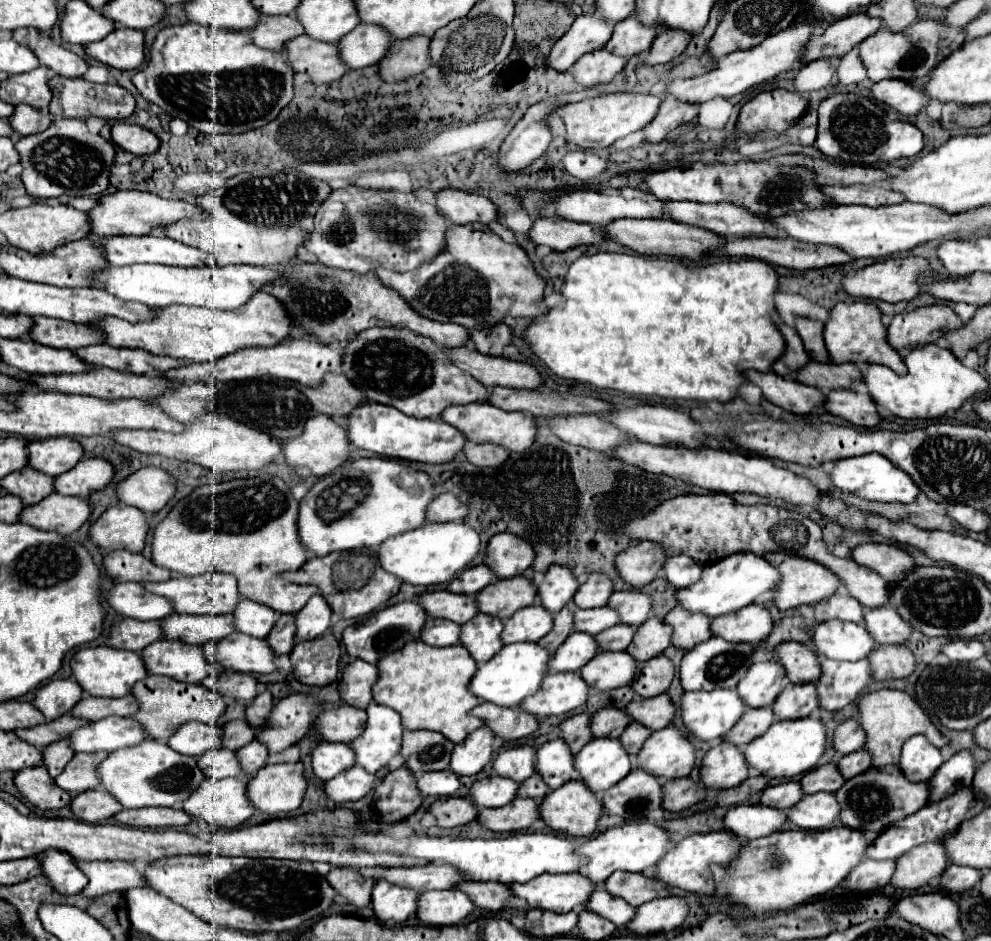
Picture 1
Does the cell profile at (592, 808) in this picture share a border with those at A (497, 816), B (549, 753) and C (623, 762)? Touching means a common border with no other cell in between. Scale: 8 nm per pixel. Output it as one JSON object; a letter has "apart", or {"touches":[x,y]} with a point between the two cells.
{"A":{"touches":[538,811]},"B":{"touches":[564,783]},"C":{"touches":[588,788]}}

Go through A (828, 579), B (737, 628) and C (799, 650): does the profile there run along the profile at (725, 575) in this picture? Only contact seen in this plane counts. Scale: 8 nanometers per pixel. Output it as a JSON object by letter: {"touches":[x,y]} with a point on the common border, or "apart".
{"A":{"touches":[775,569]},"B":{"touches":[732,611]},"C":"apart"}

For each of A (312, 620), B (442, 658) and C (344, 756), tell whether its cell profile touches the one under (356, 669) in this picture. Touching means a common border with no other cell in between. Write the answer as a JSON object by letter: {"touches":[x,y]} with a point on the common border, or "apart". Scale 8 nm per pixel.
{"A":"apart","B":{"touches":[375,681]},"C":"apart"}

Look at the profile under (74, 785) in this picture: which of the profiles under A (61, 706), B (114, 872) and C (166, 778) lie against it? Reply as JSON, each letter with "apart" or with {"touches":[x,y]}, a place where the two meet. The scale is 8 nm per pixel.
{"A":"apart","B":"apart","C":{"touches":[96,771]}}

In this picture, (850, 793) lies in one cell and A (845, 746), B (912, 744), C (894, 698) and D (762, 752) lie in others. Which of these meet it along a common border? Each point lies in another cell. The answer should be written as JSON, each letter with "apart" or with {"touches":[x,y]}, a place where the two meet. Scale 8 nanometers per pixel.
{"A":"apart","B":{"touches":[910,779]},"C":{"touches":[884,765]},"D":"apart"}

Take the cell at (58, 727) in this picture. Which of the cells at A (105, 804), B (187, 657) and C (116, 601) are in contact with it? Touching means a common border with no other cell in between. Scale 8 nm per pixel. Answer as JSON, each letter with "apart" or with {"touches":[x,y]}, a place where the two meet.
{"A":"apart","B":"apart","C":"apart"}

